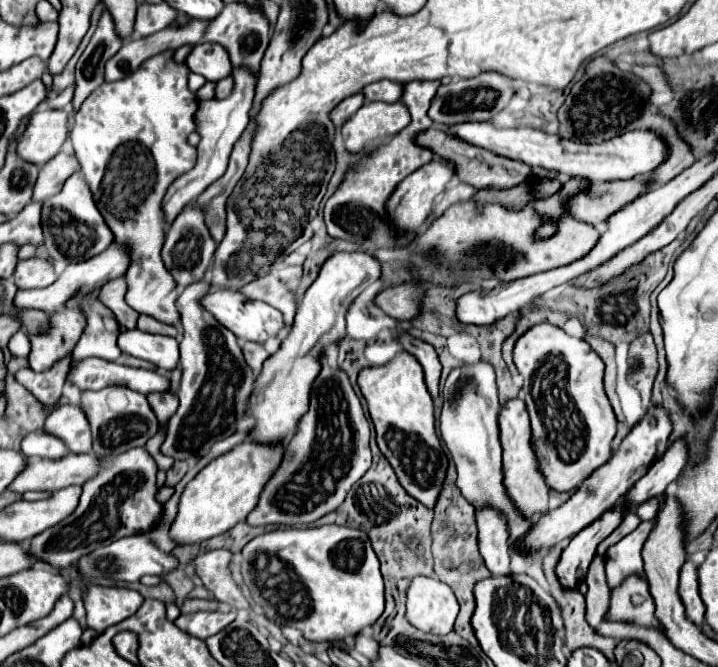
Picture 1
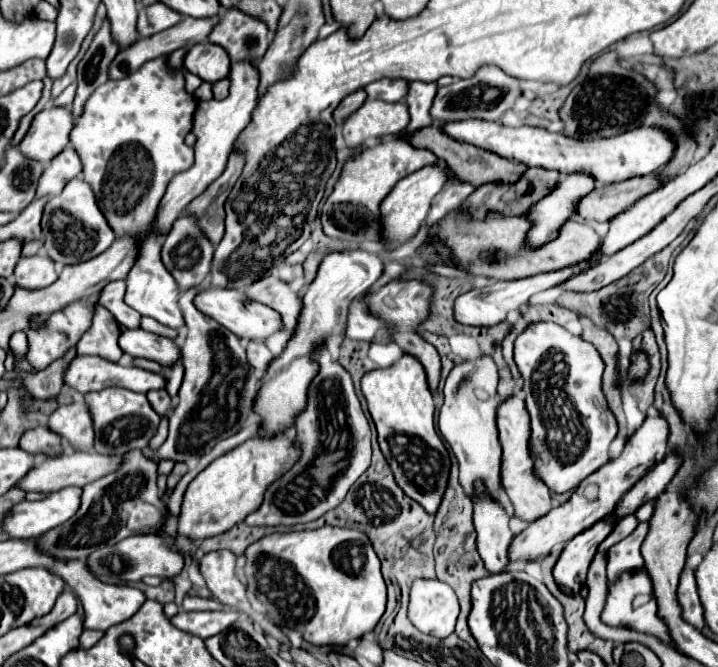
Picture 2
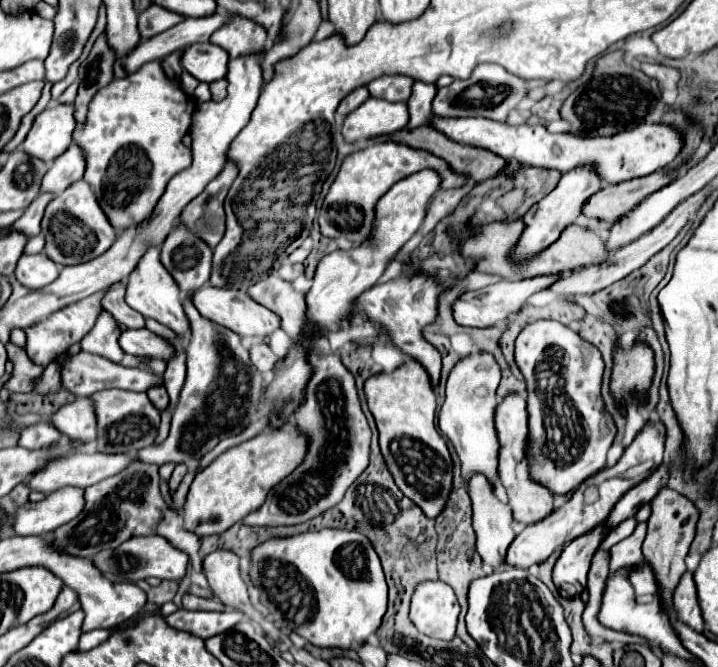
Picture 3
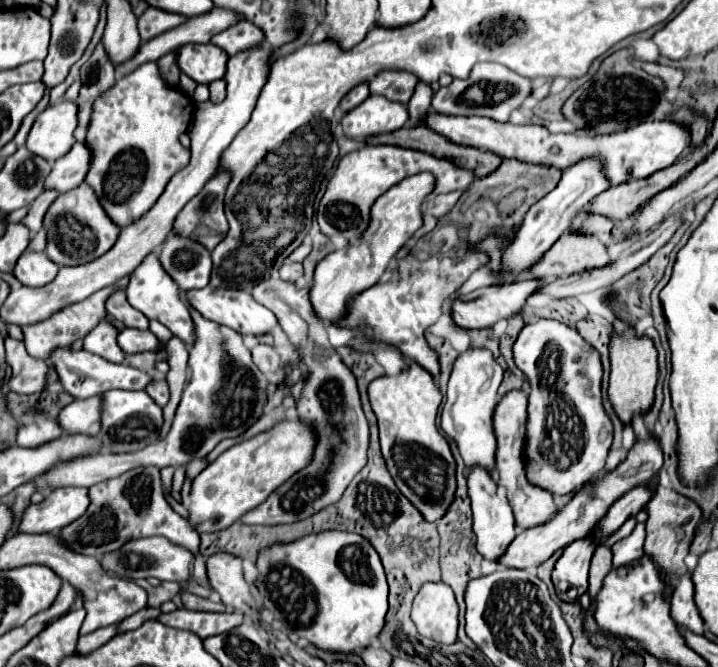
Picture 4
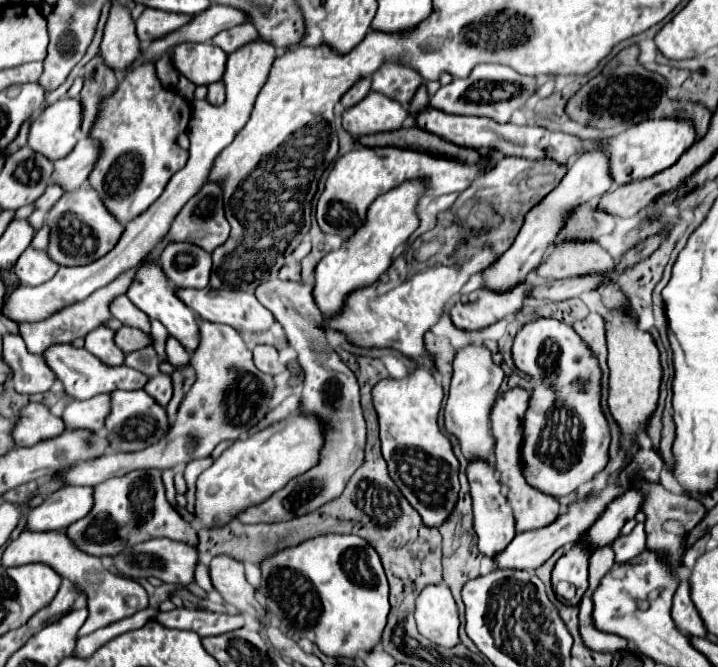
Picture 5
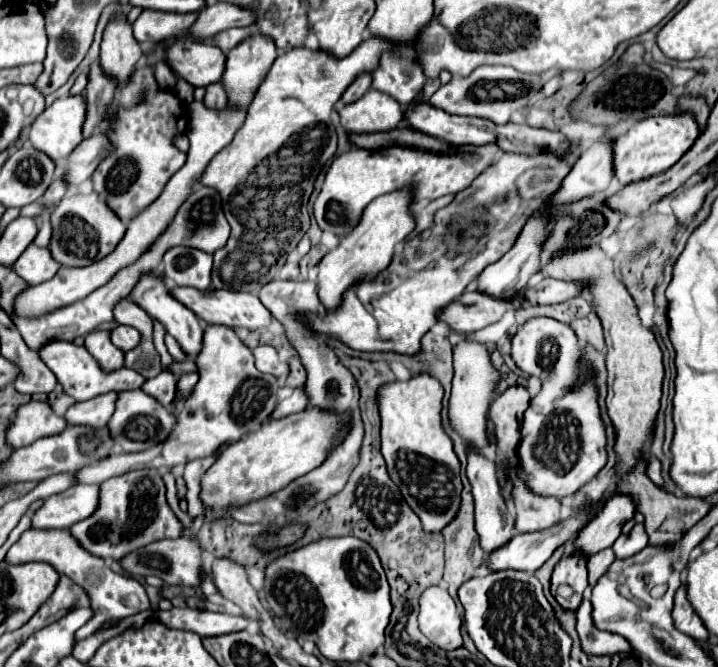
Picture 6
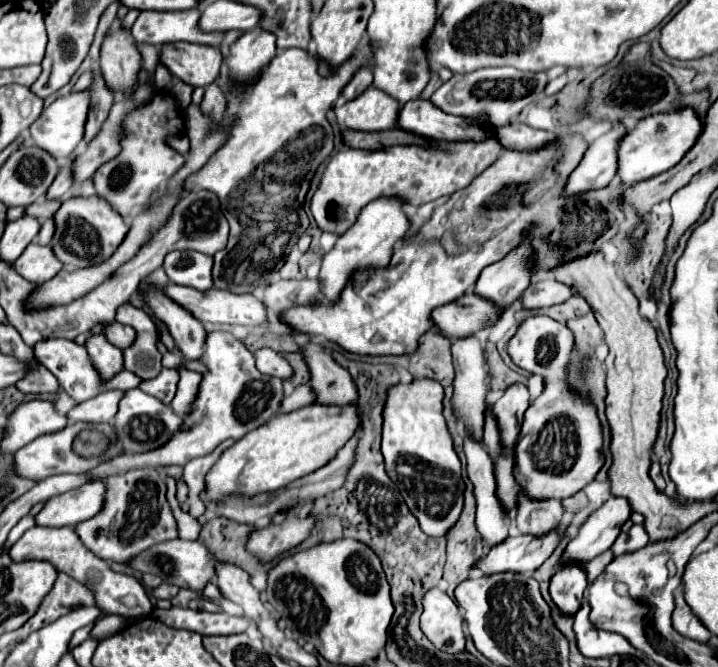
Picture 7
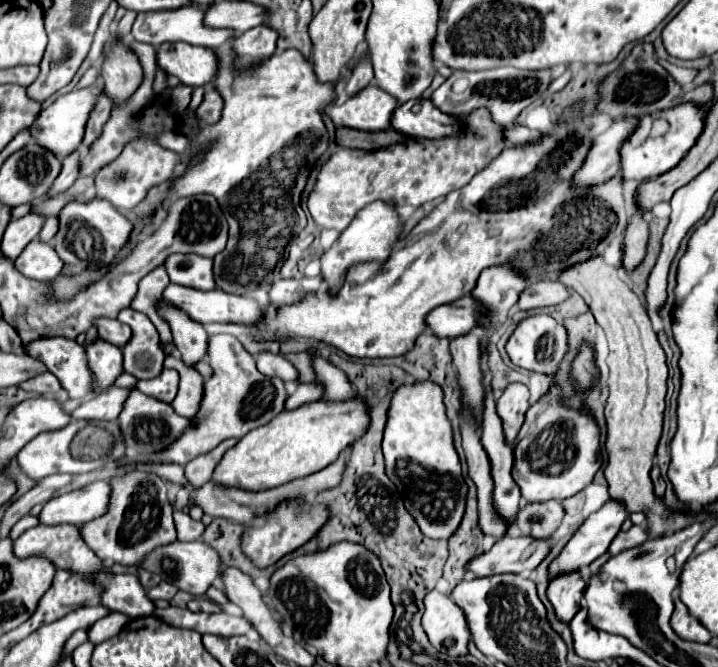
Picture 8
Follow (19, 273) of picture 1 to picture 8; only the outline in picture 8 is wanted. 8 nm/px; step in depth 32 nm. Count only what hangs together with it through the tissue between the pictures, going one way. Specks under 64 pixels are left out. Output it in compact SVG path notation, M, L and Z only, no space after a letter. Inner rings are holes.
M32 240L24 252L14 262L16 270L22 272L26 278L32 280L52 280L56 274L62 272L64 262L56 256L54 248L50 244L44 244L40 240Z

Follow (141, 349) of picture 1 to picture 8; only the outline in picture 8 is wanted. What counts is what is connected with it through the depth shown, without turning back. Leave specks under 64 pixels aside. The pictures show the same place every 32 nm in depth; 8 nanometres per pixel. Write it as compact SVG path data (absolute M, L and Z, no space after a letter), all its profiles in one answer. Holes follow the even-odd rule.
M96 320L94 324L98 328L98 336L104 338L106 342L124 348L128 344L128 340L132 338L132 330L124 324L120 324L118 320Z

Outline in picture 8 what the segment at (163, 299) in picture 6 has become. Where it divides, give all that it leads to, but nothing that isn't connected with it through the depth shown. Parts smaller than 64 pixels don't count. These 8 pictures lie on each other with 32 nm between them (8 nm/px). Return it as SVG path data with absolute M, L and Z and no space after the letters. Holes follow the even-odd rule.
M166 300L156 302L156 308L160 316L168 322L174 338L174 346L180 348L182 360L186 366L192 366L194 362L204 358L206 344L208 344L208 334L202 324L194 322L190 316L186 316L180 308L168 304Z

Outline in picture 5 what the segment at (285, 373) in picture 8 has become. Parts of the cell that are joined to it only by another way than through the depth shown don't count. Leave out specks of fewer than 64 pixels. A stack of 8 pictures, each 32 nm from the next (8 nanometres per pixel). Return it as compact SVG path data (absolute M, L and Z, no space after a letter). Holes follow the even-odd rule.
M256 346L252 352L254 352L254 364L258 366L260 372L278 374L278 372L286 370L286 366L280 364L278 352L274 346Z

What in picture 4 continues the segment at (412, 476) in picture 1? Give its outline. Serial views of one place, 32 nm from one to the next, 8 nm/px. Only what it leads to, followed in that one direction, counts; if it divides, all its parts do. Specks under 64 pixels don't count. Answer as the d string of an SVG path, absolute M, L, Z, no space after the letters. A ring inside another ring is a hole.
M410 362L396 376L380 376L368 384L370 406L380 428L380 446L388 472L398 490L422 512L428 522L436 522L448 510L456 492L456 462L452 458L448 440L436 428L436 414L442 394L420 364Z

